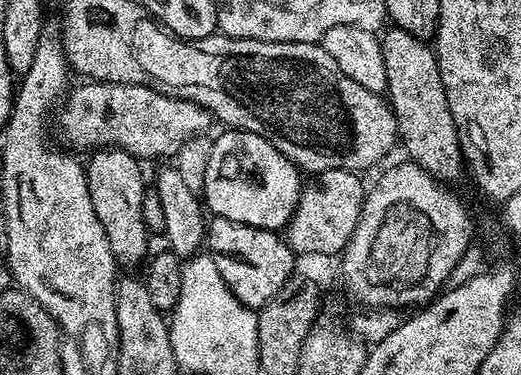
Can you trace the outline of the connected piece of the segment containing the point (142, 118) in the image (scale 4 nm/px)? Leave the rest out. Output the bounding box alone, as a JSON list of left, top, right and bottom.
[57,81,211,161]

